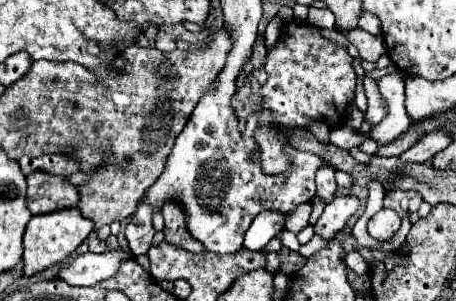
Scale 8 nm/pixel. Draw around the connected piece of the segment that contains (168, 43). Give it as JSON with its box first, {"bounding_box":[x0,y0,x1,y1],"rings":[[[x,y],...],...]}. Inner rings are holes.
{"bounding_box":[155,29,177,51],"rings":[[[161,29],[156,35],[155,47],[160,51],[173,51],[177,48],[174,38]]]}

